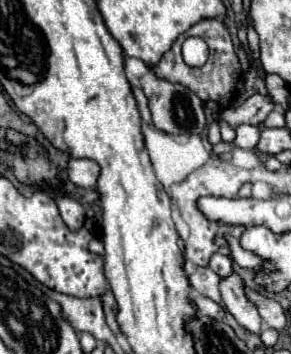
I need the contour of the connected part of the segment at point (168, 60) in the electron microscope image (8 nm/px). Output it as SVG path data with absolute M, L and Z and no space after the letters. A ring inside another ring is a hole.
M220 19L200 21L200 25L194 25L192 29L182 33L176 39L176 43L162 55L162 59L156 65L152 65L152 71L160 79L166 79L166 81L172 81L172 83L180 83L180 85L188 87L190 91L194 91L204 101L204 105L216 105L216 109L222 109L224 105L232 105L236 101L236 97L240 95L240 91L244 89L244 71L240 67L240 61L238 61L234 45L232 45L230 33L228 33L228 29L224 27L224 23ZM188 37L202 37L206 41L206 45L210 49L210 57L208 57L206 65L188 67L184 63L180 47L182 47L184 39L188 39Z

